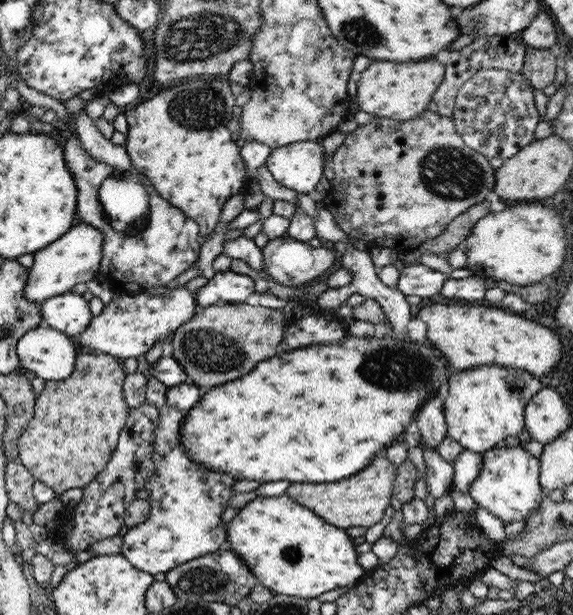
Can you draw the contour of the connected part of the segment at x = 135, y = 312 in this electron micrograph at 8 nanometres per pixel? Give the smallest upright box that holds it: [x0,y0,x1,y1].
[74,287,196,363]

